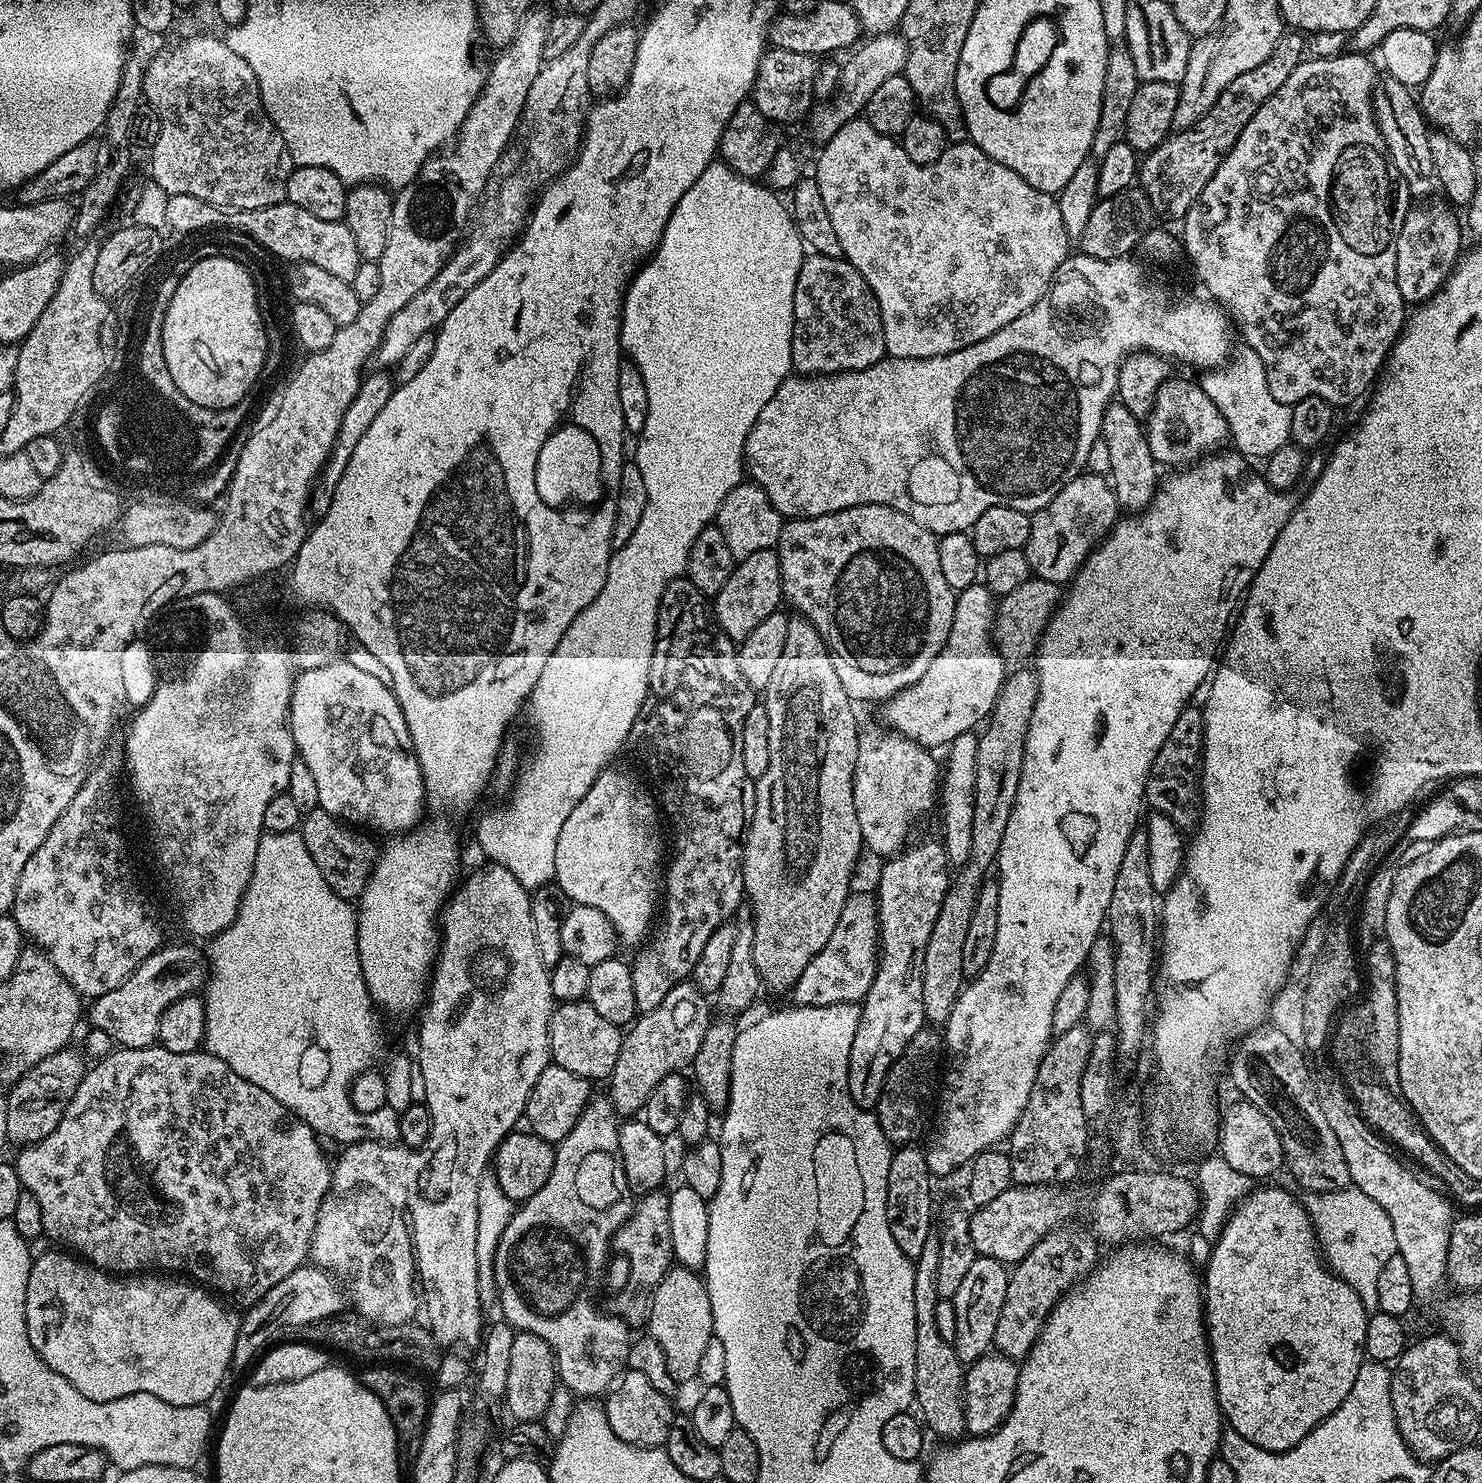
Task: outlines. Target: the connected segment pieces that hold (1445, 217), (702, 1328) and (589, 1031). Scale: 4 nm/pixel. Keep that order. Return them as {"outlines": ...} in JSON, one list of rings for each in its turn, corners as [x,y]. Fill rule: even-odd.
{"outlines":[[[[1424,202],[1421,208],[1416,208],[1416,206],[1409,207],[1408,217],[1402,222],[1402,230],[1398,234],[1398,242],[1396,243],[1396,277],[1398,278],[1398,290],[1402,294],[1405,305],[1408,306],[1419,306],[1432,297],[1436,292],[1441,291],[1444,287],[1444,283],[1448,281],[1448,275],[1452,273],[1453,268],[1456,266],[1457,260],[1460,259],[1462,255],[1462,247],[1460,248],[1460,228],[1462,232],[1462,224],[1456,221],[1456,216],[1451,207],[1447,203],[1441,202],[1441,204],[1428,204],[1432,202]]],[[[679,1266],[668,1269],[652,1295],[646,1332],[655,1338],[658,1346],[662,1346],[670,1378],[674,1378],[677,1385],[684,1386],[687,1380],[696,1380],[702,1354],[714,1338],[708,1285],[699,1271]]],[[[587,999],[575,1000],[569,1004],[557,1003],[548,1033],[551,1063],[562,1066],[562,1070],[570,1070],[570,1074],[578,1074],[589,1082],[607,1081],[611,1077],[618,1062],[622,1032],[617,1025],[606,1022],[606,1018],[602,1018],[602,1014],[598,1014],[598,1010],[594,1010]]]]}

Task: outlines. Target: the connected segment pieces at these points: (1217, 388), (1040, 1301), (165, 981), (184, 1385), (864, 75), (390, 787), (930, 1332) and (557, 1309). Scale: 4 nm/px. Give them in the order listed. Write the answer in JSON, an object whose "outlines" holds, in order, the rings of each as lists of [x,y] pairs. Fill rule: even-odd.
{"outlines":[[[[1240,346],[1233,351],[1227,364],[1203,373],[1198,383],[1206,390],[1206,398],[1222,410],[1230,433],[1230,444],[1249,461],[1263,462],[1274,450],[1282,450],[1291,441],[1291,412],[1289,405],[1278,402],[1266,386],[1266,370],[1262,358],[1250,347]]],[[[1061,1226],[1046,1234],[1046,1238],[1042,1238],[1042,1242],[1038,1242],[1038,1246],[1034,1246],[1034,1250],[1030,1250],[1030,1254],[1026,1254],[1026,1258],[1022,1258],[1011,1269],[994,1341],[995,1351],[999,1355],[1027,1357],[1028,1352],[1036,1345],[1054,1306],[1097,1267],[1098,1241],[1095,1235],[1087,1227],[1072,1227]]],[[[165,943],[154,954],[150,954],[122,982],[118,990],[110,990],[110,994],[102,994],[91,1001],[92,1009],[87,1009],[87,1019],[91,1020],[92,1027],[98,1030],[106,1030],[109,1041],[115,1042],[122,1048],[150,1048],[157,1043],[158,1024],[162,1022],[162,1014],[166,1014],[166,1008],[178,1002],[178,998],[191,996],[199,993],[205,987],[206,981],[210,975],[210,964],[204,956],[192,944],[171,944]]],[[[60,1251],[64,1252],[44,1252],[41,1256],[37,1255],[33,1259],[30,1278],[26,1282],[26,1330],[36,1353],[55,1372],[65,1376],[83,1396],[91,1400],[106,1402],[107,1400],[117,1400],[123,1396],[133,1396],[139,1392],[145,1392],[146,1394],[154,1394],[154,1398],[162,1398],[162,1402],[170,1402],[170,1406],[207,1405],[208,1399],[219,1390],[220,1383],[223,1382],[228,1368],[233,1367],[234,1342],[238,1338],[241,1317],[227,1312],[219,1304],[221,1301],[207,1287],[197,1286],[187,1279],[177,1278],[172,1274],[109,1274],[104,1269],[89,1264],[87,1260],[71,1251]]],[[[890,31],[881,32],[866,40],[851,53],[852,61],[848,65],[847,63],[843,65],[840,85],[835,95],[831,99],[817,103],[806,117],[806,124],[812,127],[812,136],[817,142],[834,138],[834,134],[838,134],[838,130],[842,130],[846,122],[857,119],[863,113],[864,107],[870,102],[870,97],[874,95],[874,90],[878,90],[878,86],[882,86],[886,78],[894,78],[903,73],[908,53],[908,44],[903,36]]],[[[347,658],[335,660],[326,666],[318,666],[318,670],[300,672],[292,687],[292,712],[288,715],[288,722],[292,726],[292,737],[296,743],[299,759],[304,760],[306,766],[310,766],[310,774],[314,774],[314,782],[318,782],[318,806],[323,812],[335,816],[336,819],[343,820],[349,825],[371,830],[373,833],[404,834],[415,829],[421,823],[420,811],[424,808],[424,800],[426,801],[422,770],[416,753],[412,750],[410,730],[406,726],[402,706],[389,685],[378,682],[378,678],[373,678],[371,674],[366,674],[363,670],[358,670],[358,666],[354,666]]],[[[937,1235],[928,1236],[926,1243],[922,1246],[922,1254],[914,1261],[914,1310],[916,1318],[916,1369],[914,1378],[916,1379],[915,1403],[920,1404],[918,1409],[927,1431],[936,1436],[952,1436],[948,1438],[960,1438],[965,1435],[964,1427],[964,1374],[966,1366],[958,1358],[956,1345],[953,1341],[942,1338],[938,1334],[938,1322],[934,1320],[937,1302],[942,1298],[938,1294],[939,1277],[939,1251],[941,1249],[941,1240]]],[[[611,1099],[589,1100],[574,1130],[555,1145],[554,1170],[550,1170],[546,1186],[513,1211],[506,1230],[502,1232],[502,1242],[498,1244],[494,1262],[503,1319],[516,1332],[533,1332],[551,1344],[556,1354],[559,1383],[566,1385],[576,1398],[600,1398],[615,1385],[625,1371],[634,1339],[633,1333],[628,1333],[631,1332],[629,1325],[619,1316],[607,1316],[596,1305],[600,1283],[604,1280],[604,1267],[608,1264],[612,1235],[627,1225],[634,1207],[634,1193],[626,1182],[626,1170],[618,1150],[619,1133],[618,1113]]]]}

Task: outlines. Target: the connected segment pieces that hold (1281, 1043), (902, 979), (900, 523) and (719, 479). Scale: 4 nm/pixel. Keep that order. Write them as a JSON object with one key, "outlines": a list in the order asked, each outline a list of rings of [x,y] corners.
{"outlines":[[[[1261,1026],[1241,1036],[1235,1045],[1236,1053],[1232,1056],[1232,1084],[1240,1091],[1239,1095],[1249,1100],[1278,1130],[1278,1138],[1282,1138],[1282,1150],[1284,1151],[1284,1163],[1287,1171],[1292,1171],[1292,1176],[1308,1188],[1309,1193],[1337,1192],[1352,1184],[1350,1170],[1346,1162],[1346,1154],[1342,1154],[1342,1146],[1338,1142],[1338,1134],[1330,1130],[1330,1122],[1326,1122],[1326,1114],[1322,1114],[1322,1106],[1317,1089],[1312,1089],[1312,1076],[1308,1073],[1308,1064],[1304,1061],[1305,1053],[1301,1045],[1296,1044],[1280,1028],[1268,1028]]],[[[920,840],[909,843],[895,856],[883,861],[878,891],[878,915],[880,918],[880,959],[876,965],[876,977],[860,1004],[858,1030],[854,1030],[854,1046],[850,1046],[848,1085],[850,1098],[859,1108],[875,1109],[884,1089],[888,1071],[906,1050],[906,1046],[925,1027],[922,1006],[922,966],[926,958],[926,942],[930,942],[930,930],[942,910],[942,898],[946,898],[950,883],[950,865],[943,843],[936,840]]],[[[881,504],[854,506],[846,510],[838,510],[834,514],[822,514],[818,518],[789,519],[780,532],[778,551],[780,569],[782,570],[782,586],[784,587],[783,599],[787,603],[789,600],[796,607],[793,609],[799,615],[807,618],[816,627],[818,634],[822,634],[822,638],[832,655],[834,670],[838,670],[838,679],[842,681],[842,687],[845,688],[846,694],[854,702],[889,700],[890,697],[898,694],[906,686],[918,682],[918,678],[922,678],[922,674],[926,674],[926,666],[930,666],[930,662],[934,662],[934,658],[942,650],[942,646],[950,634],[957,593],[952,591],[950,582],[946,582],[946,577],[942,575],[942,566],[938,563],[939,545],[940,541],[935,532],[918,526],[918,522],[914,522],[914,518],[910,518],[890,506],[882,506]]],[[[713,162],[708,165],[708,169],[702,174],[702,178],[698,178],[698,182],[694,182],[694,186],[690,186],[690,190],[686,190],[686,194],[682,194],[680,204],[674,206],[674,210],[670,214],[670,218],[666,222],[666,230],[660,239],[660,246],[652,253],[647,262],[641,263],[636,270],[636,275],[632,277],[632,283],[628,285],[628,291],[624,297],[624,309],[620,312],[620,346],[623,355],[631,362],[634,367],[642,374],[642,379],[646,384],[647,401],[649,403],[649,416],[646,429],[646,437],[648,436],[648,448],[640,448],[634,456],[634,463],[638,466],[638,470],[642,470],[642,479],[646,481],[646,510],[642,510],[642,518],[635,528],[634,534],[630,534],[630,542],[626,542],[626,546],[615,549],[611,558],[608,560],[608,569],[606,570],[606,582],[602,586],[602,590],[598,594],[598,598],[594,598],[594,602],[590,602],[590,606],[586,606],[578,614],[578,618],[574,618],[574,622],[570,622],[570,626],[566,630],[566,634],[562,634],[562,642],[558,642],[558,646],[554,650],[554,654],[550,654],[550,658],[546,662],[545,668],[542,670],[542,678],[538,678],[538,686],[534,686],[530,697],[530,709],[532,708],[532,720],[536,723],[536,736],[540,741],[536,744],[536,749],[532,752],[532,757],[528,760],[528,765],[519,769],[518,775],[515,777],[514,783],[510,789],[512,797],[508,800],[508,805],[501,810],[500,813],[492,812],[489,816],[484,816],[476,824],[476,840],[480,843],[480,848],[485,852],[487,859],[493,864],[501,864],[510,870],[510,874],[514,874],[514,878],[518,878],[518,882],[522,882],[522,886],[529,890],[535,890],[543,886],[543,884],[551,884],[556,878],[556,867],[554,866],[554,850],[558,846],[558,834],[562,834],[562,826],[566,823],[566,818],[570,818],[570,810],[574,810],[574,806],[578,806],[578,802],[582,802],[582,798],[586,798],[586,790],[590,790],[590,786],[594,786],[594,782],[598,779],[601,772],[609,767],[608,764],[620,752],[623,744],[629,743],[632,727],[638,718],[638,714],[642,710],[645,700],[648,698],[648,683],[650,682],[650,662],[654,654],[654,646],[656,645],[656,619],[658,618],[658,606],[662,594],[666,590],[666,586],[672,580],[679,580],[687,573],[688,559],[690,558],[690,548],[694,546],[694,540],[698,538],[698,534],[702,534],[704,528],[709,527],[715,521],[716,511],[722,506],[722,498],[726,498],[726,494],[730,494],[730,490],[734,490],[734,486],[742,483],[746,476],[746,461],[744,459],[744,447],[746,446],[746,438],[750,434],[750,430],[754,426],[754,422],[758,418],[758,414],[762,414],[762,406],[766,406],[766,402],[770,402],[770,398],[774,398],[774,394],[778,390],[778,386],[783,380],[787,380],[792,367],[792,327],[794,326],[794,286],[798,282],[798,274],[800,267],[806,255],[806,245],[803,238],[798,234],[798,226],[792,220],[792,213],[780,200],[773,189],[765,186],[763,183],[757,182],[755,179],[747,176],[740,176],[733,168],[729,168],[723,162]]]]}

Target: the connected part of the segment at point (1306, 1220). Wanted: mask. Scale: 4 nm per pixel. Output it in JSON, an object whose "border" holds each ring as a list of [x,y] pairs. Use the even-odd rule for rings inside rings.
{"border":[[[1260,1188],[1248,1193],[1239,1204],[1235,1212],[1224,1223],[1222,1234],[1211,1245],[1212,1253],[1208,1256],[1208,1269],[1202,1272],[1202,1287],[1204,1289],[1204,1319],[1208,1329],[1208,1342],[1212,1354],[1212,1369],[1216,1374],[1216,1397],[1220,1403],[1221,1413],[1226,1417],[1226,1424],[1231,1431],[1242,1434],[1254,1446],[1262,1446],[1262,1450],[1271,1452],[1285,1452],[1290,1450],[1306,1434],[1316,1429],[1324,1419],[1350,1394],[1350,1386],[1354,1386],[1354,1378],[1358,1378],[1358,1370],[1366,1362],[1364,1343],[1366,1342],[1366,1326],[1370,1315],[1365,1308],[1362,1298],[1346,1281],[1337,1276],[1328,1267],[1316,1238],[1316,1227],[1308,1216],[1308,1209],[1300,1204],[1284,1188]]]}

